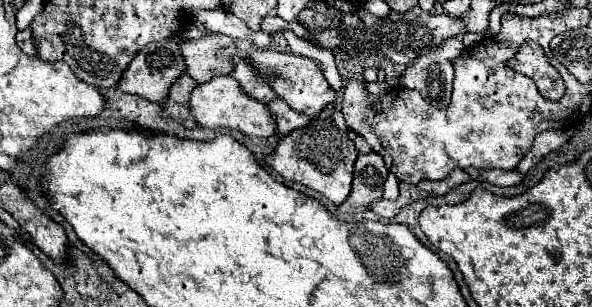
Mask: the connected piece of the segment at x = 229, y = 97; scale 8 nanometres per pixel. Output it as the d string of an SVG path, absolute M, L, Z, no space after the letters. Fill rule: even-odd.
M220 75L208 83L198 85L190 95L190 111L194 121L206 129L236 129L248 137L270 137L276 131L266 105L246 97L246 93L238 89L238 83L230 75Z

